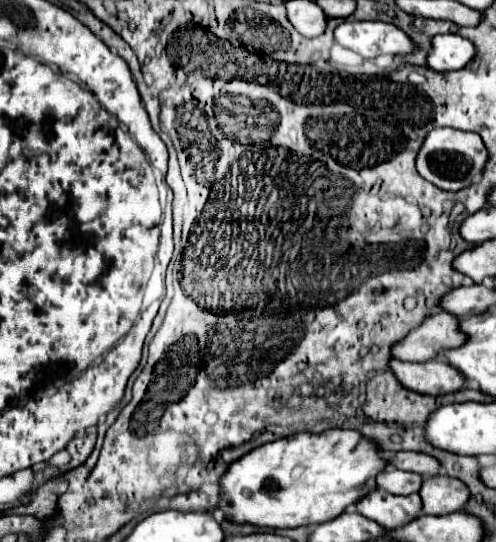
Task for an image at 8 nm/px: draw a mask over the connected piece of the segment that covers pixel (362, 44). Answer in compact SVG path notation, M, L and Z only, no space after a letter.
M344 20L334 30L334 40L360 54L362 58L376 58L380 54L406 54L414 50L410 38L394 24L386 22L354 22Z

